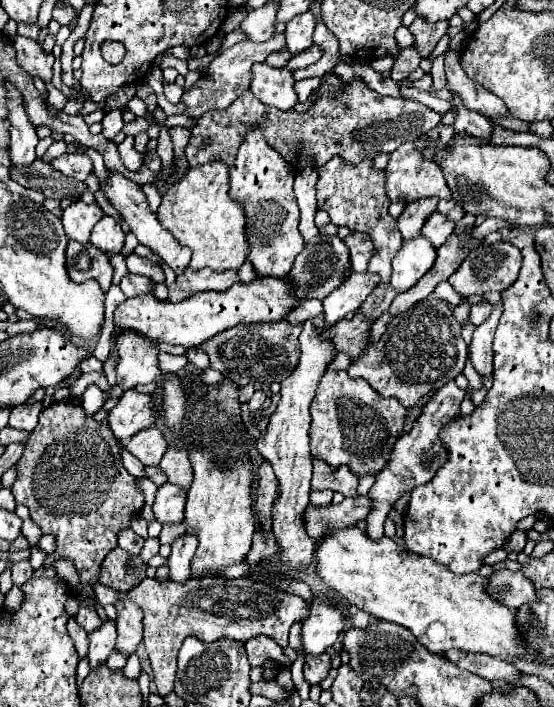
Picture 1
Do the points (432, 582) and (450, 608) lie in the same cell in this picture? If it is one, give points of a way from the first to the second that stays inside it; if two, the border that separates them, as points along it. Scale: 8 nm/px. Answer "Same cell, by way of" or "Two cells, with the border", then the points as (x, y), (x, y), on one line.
Same cell, by way of (433, 599)

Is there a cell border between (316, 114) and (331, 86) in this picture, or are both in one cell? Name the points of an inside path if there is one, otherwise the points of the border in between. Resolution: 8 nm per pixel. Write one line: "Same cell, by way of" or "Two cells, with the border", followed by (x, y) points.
Same cell, by way of (326, 100)

